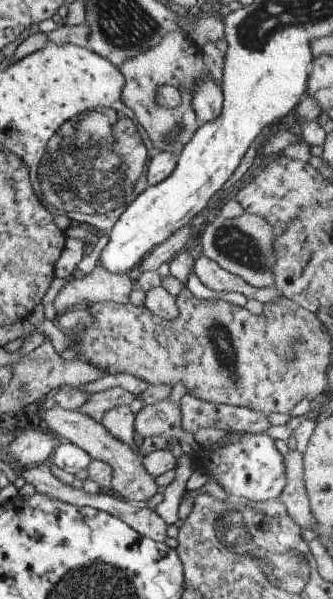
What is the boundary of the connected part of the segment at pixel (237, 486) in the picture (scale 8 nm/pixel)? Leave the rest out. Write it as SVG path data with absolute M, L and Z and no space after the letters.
M230 433L229 443L221 443L219 447L206 448L200 446L200 451L193 456L196 469L207 469L207 473L225 494L245 501L262 502L277 500L285 485L285 466L283 456L277 452L274 440L267 434Z

